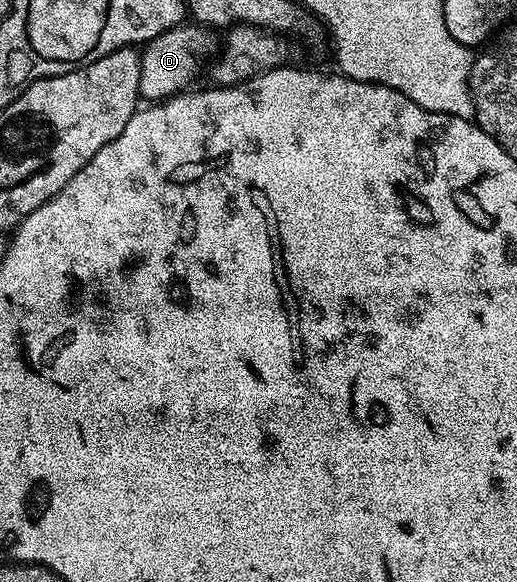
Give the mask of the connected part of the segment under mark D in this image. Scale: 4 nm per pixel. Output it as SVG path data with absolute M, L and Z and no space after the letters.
M178 25L164 31L159 37L149 40L141 51L141 76L139 77L140 98L145 101L160 101L170 95L180 95L190 86L197 75L197 70L206 62L205 54L212 52L213 39L204 26Z

